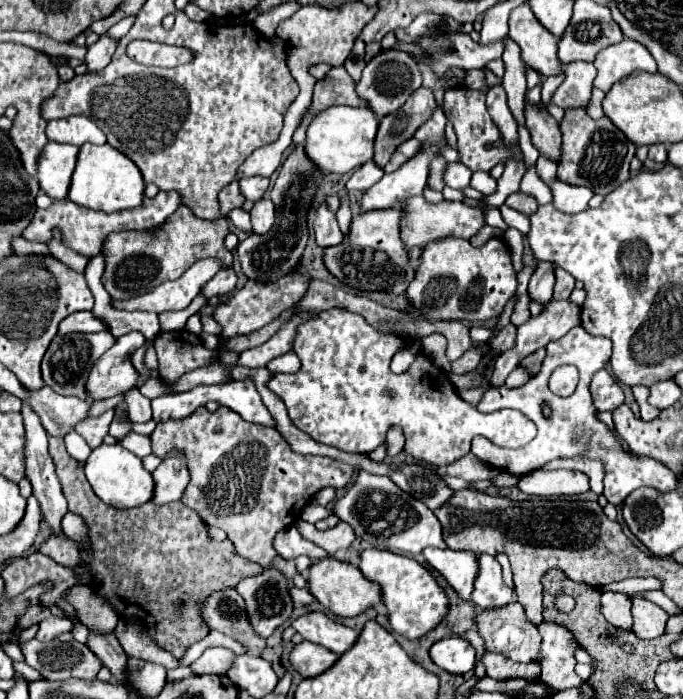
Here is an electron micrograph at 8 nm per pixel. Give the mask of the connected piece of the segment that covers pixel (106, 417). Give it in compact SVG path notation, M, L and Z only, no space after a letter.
M107 410L105 414L101 414L99 418L91 418L91 420L83 420L75 426L75 432L79 436L83 436L91 448L97 448L103 438L107 436L107 430L113 422L113 410Z

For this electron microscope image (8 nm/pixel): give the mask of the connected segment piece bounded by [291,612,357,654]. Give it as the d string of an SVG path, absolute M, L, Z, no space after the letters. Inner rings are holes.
M307 612L297 620L293 620L291 628L295 628L305 640L325 646L335 654L343 654L357 640L357 632L353 628L347 628L331 620L323 612Z

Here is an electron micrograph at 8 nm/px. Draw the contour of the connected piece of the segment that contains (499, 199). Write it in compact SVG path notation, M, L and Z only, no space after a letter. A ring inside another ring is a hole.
M521 160L521 164L515 162L511 166L505 166L503 176L497 180L497 192L491 194L491 196L487 196L487 198L483 198L483 202L489 204L489 206L497 206L499 208L509 194L513 194L513 192L519 190L519 182L521 182L523 174L525 174L523 160Z

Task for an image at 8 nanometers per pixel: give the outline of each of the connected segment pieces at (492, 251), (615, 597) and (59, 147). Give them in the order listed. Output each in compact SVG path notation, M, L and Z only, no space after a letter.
M441 238L423 246L421 264L407 288L407 298L433 320L489 320L503 312L503 306L517 290L517 272L503 240L475 248L465 238Z
M603 592L601 594L601 612L605 614L607 622L623 628L623 630L631 630L631 598L627 594L619 594L619 592Z
M47 142L37 158L37 182L51 198L65 198L77 162L77 146Z

